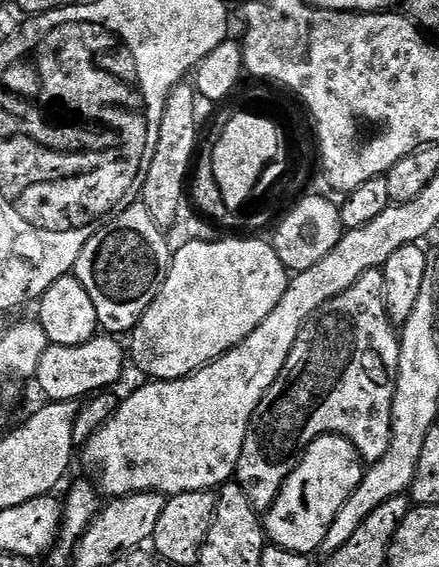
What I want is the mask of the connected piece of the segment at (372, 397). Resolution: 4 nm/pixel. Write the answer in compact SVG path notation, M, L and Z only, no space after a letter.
M376 270L367 272L366 275L358 279L358 283L354 283L353 287L348 288L342 295L338 295L333 300L328 301L317 317L304 324L298 339L294 343L294 347L290 351L290 355L286 359L286 367L282 367L282 371L278 375L276 382L270 387L270 391L266 391L262 403L258 403L258 407L252 416L252 421L248 425L246 439L242 443L242 455L238 459L238 467L236 468L236 476L234 478L235 484L242 487L242 491L248 496L250 503L257 511L266 511L272 506L274 499L282 491L286 479L296 469L296 462L304 450L307 449L310 443L314 443L314 439L324 437L327 433L335 433L336 436L347 439L360 452L361 458L365 462L371 463L382 459L382 455L386 455L386 451L390 447L390 439L392 438L392 400L396 394L397 371L398 363L400 362L400 340L395 326L391 324L388 318L384 291L383 272Z

